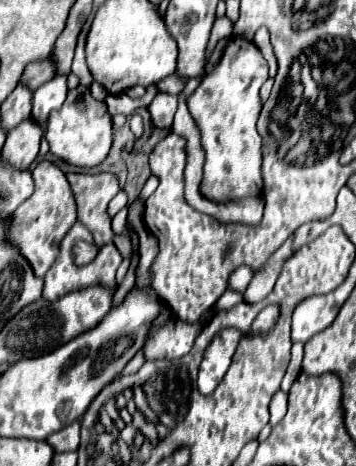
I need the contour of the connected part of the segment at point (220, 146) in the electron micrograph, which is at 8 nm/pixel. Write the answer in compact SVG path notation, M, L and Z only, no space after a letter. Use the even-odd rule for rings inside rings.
M233 37L223 57L187 99L193 119L201 129L201 145L205 149L205 175L201 191L213 201L257 197L263 189L261 179L261 137L255 129L261 105L259 89L269 77L269 65L253 41Z

